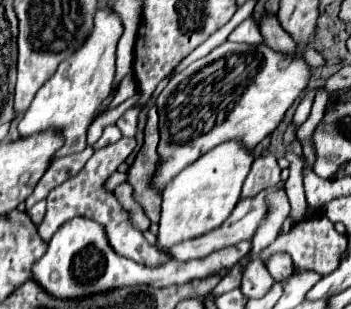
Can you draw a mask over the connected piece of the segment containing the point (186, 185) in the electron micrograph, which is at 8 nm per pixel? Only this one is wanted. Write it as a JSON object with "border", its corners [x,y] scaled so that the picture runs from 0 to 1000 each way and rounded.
{"border":[[[689,456],[627,463],[581,495],[558,528],[513,553],[467,612],[450,799],[490,799],[513,780],[570,767],[638,722],[684,644],[684,618],[724,528],[724,489]]]}

